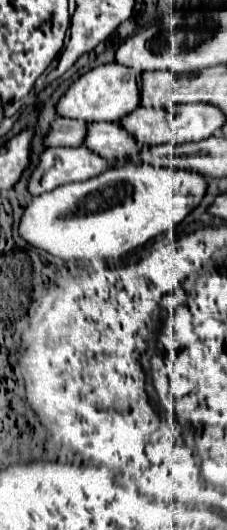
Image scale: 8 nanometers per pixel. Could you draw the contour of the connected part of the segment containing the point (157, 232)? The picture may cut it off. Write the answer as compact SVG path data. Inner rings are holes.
M150 165L108 169L88 181L60 185L52 193L32 197L22 211L18 233L28 245L64 261L122 257L174 229L202 201L206 185L202 175L190 171L152 169Z

